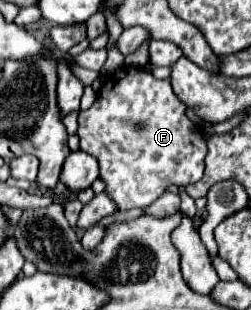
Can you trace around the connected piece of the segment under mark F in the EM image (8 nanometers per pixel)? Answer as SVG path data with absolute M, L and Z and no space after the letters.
M122 66L116 74L104 80L96 102L88 110L80 110L78 136L80 150L92 154L100 164L100 178L106 182L106 192L116 202L118 210L130 210L136 206L148 206L160 198L170 184L188 186L202 178L206 142L198 124L192 124L186 114L186 106L174 94L170 80L154 78L146 68Z

